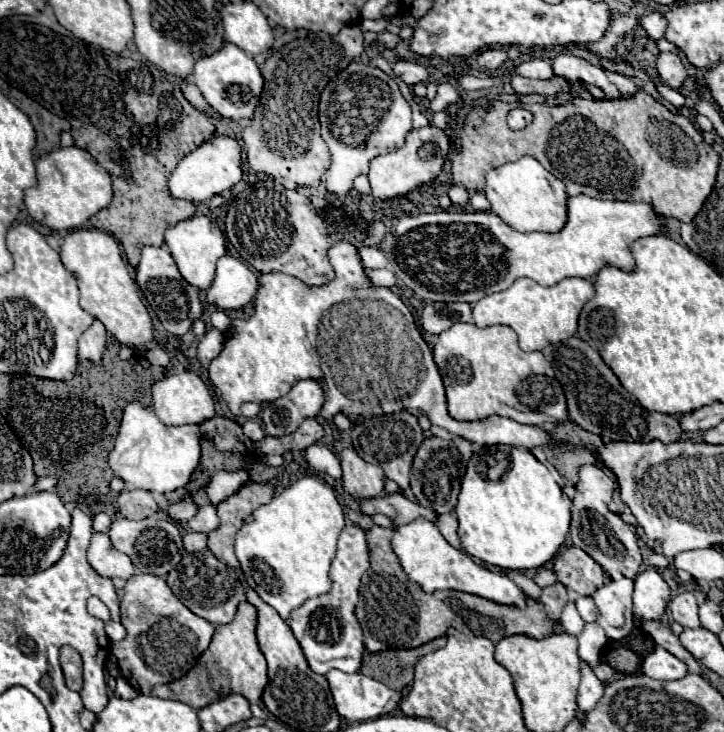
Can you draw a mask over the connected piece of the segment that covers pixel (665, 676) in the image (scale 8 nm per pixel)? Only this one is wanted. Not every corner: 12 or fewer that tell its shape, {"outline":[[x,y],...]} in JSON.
{"outline":[[655,648],[641,672],[655,680],[679,680],[689,670],[685,662]]}

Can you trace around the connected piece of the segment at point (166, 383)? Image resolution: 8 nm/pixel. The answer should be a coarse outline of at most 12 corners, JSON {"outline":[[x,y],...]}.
{"outline":[[193,372],[151,386],[165,426],[203,424],[215,416],[205,382]]}

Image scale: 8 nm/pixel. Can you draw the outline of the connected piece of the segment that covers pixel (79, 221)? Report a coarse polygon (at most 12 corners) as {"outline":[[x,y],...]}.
{"outline":[[87,150],[35,162],[25,206],[53,230],[83,226],[113,198]]}

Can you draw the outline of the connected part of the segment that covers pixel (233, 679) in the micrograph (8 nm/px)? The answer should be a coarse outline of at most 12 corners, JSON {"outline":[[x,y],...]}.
{"outline":[[247,600],[217,626],[181,680],[153,688],[203,708],[227,694],[259,702],[267,662]]}

